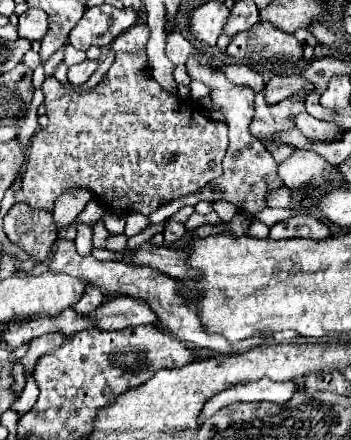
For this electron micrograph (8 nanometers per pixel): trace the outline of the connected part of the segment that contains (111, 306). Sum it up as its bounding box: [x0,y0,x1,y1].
[90,296,156,330]

